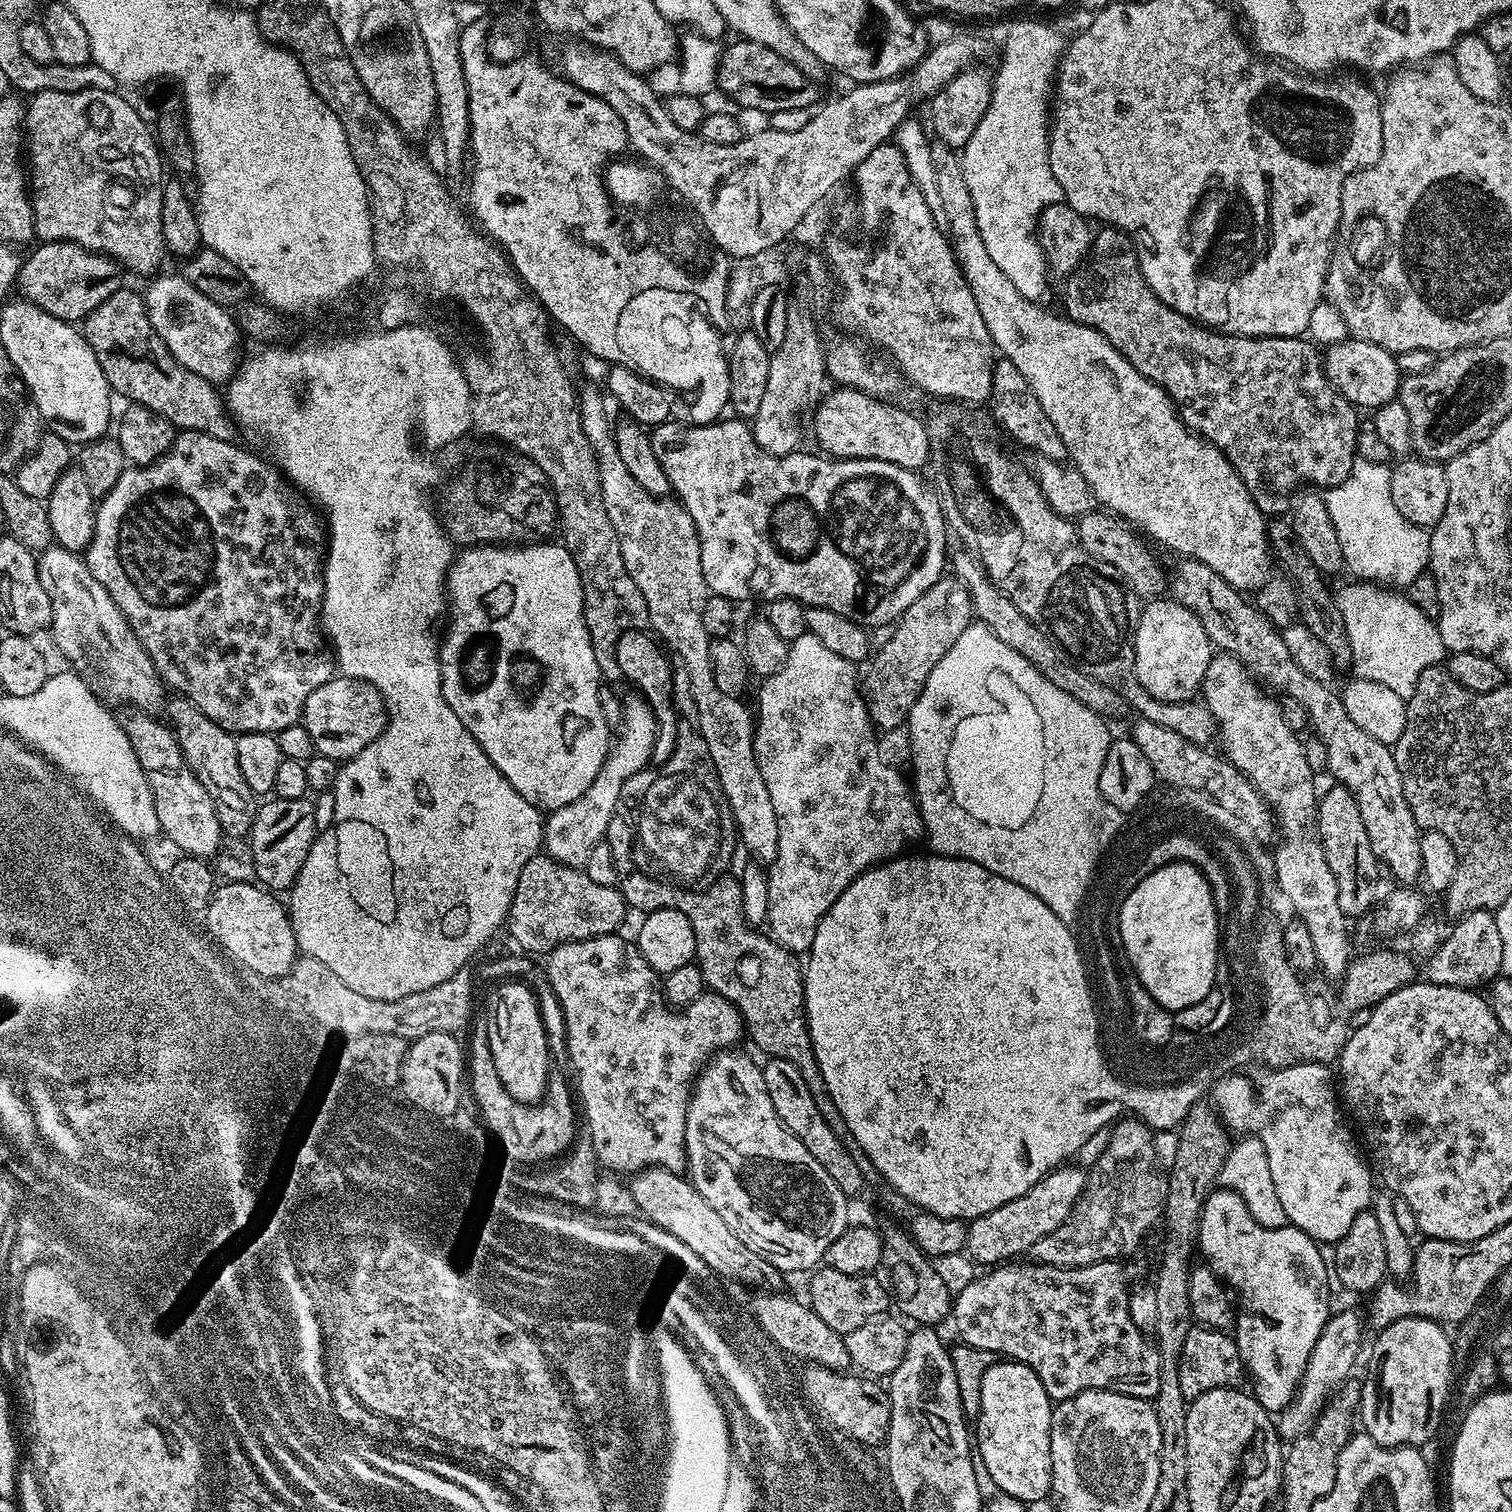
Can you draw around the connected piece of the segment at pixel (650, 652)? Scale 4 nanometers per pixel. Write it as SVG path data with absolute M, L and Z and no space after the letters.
M634 628L624 631L618 635L614 646L622 678L625 681L630 680L637 687L635 689L644 696L655 715L657 736L649 763L653 767L655 765L657 768L665 767L669 758L677 753L678 726L680 727L680 719L673 704L673 679L669 657L667 653L665 656L665 649L661 643L645 629Z

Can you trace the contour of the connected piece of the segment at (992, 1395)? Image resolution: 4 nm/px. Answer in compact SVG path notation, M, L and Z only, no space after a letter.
M1010 1359L988 1365L982 1378L980 1415L974 1420L974 1444L982 1454L995 1487L1003 1495L1013 1496L1028 1506L1035 1500L1047 1501L1052 1490L1050 1430L1053 1407L1038 1374L1034 1374L1030 1366Z

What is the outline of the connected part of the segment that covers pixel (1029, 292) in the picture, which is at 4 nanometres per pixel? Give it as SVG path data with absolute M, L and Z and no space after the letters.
M1020 20L1009 30L1004 61L994 72L990 106L960 156L966 190L970 190L978 230L990 258L1021 294L1037 302L1043 301L1050 281L1049 266L1036 237L1038 221L1048 207L1062 200L1048 157L1048 137L1054 77L1065 47L1065 38L1036 20Z

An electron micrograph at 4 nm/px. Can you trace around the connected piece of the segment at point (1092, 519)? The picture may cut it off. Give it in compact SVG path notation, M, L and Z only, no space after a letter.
M1089 510L1079 513L1075 521L1076 533L1080 539L1080 547L1094 558L1114 566L1118 574L1122 574L1124 583L1136 591L1141 598L1156 598L1166 588L1166 572L1156 561L1156 556L1147 548L1145 537L1139 531L1133 530L1123 519L1117 518L1108 510Z

